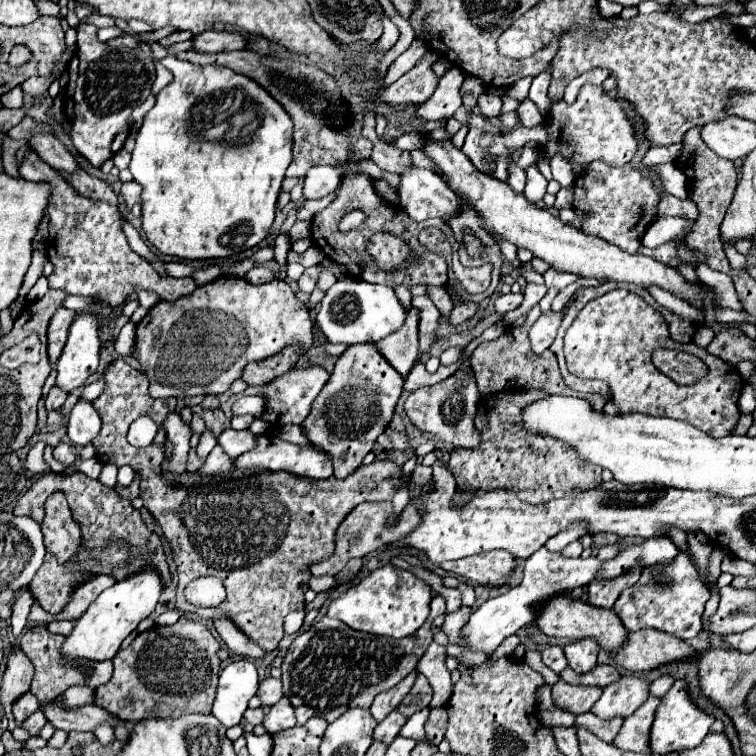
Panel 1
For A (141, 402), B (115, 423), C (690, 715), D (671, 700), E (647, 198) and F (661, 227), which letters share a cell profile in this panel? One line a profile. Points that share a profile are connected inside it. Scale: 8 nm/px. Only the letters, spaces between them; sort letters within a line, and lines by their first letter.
A B
C D
E
F

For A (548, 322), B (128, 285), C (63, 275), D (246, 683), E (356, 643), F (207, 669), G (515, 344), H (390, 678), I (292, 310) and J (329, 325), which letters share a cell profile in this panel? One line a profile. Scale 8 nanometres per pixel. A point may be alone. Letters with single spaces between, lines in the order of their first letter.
A
B C
D
E H
F
G
I
J

